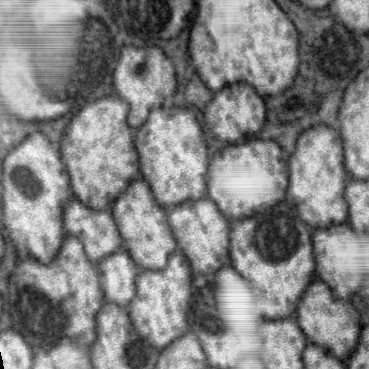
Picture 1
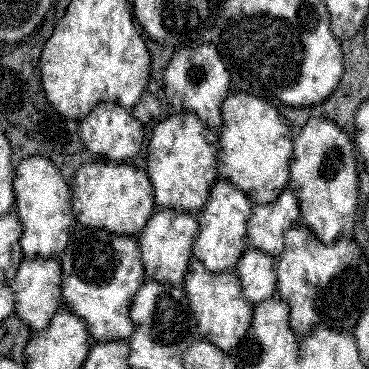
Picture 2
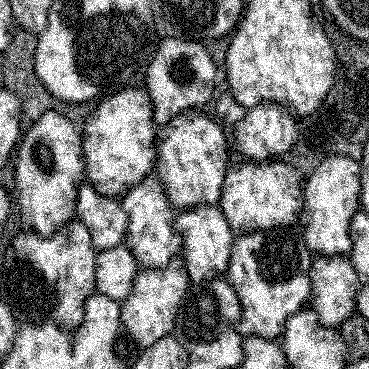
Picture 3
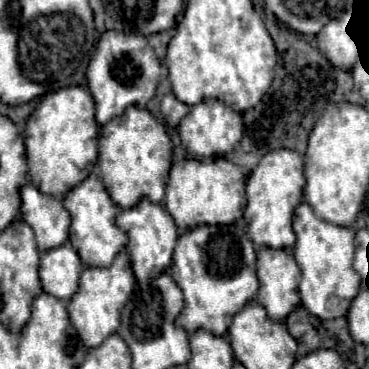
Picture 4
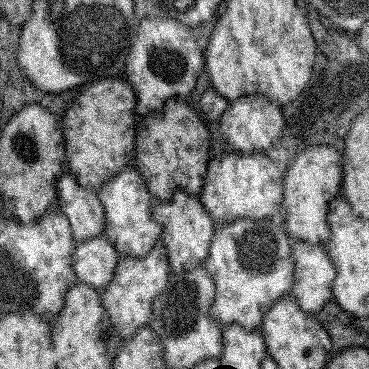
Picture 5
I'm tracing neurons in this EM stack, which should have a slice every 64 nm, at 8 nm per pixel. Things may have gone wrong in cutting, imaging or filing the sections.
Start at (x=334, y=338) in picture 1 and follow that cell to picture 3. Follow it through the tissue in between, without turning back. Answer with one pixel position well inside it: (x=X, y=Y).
(x=316, y=351)

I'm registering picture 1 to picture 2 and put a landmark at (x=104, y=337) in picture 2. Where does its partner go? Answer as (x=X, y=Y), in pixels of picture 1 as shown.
(x=277, y=314)

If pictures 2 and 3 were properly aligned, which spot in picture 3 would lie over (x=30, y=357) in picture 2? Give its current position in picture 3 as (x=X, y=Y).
(x=342, y=357)

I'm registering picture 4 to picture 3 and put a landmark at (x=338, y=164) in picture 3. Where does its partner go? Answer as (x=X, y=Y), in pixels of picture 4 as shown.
(x=283, y=160)

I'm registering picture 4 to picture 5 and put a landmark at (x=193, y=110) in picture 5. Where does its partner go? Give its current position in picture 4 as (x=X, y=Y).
(x=153, y=116)

